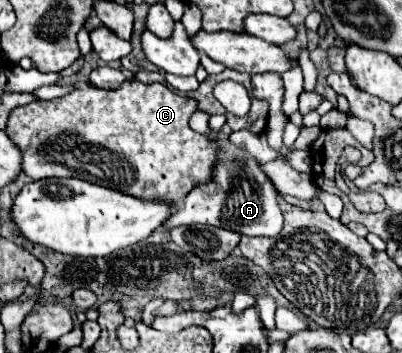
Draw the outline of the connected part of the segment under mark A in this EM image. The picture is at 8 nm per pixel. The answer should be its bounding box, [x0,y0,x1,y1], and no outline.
[162,110,282,236]

